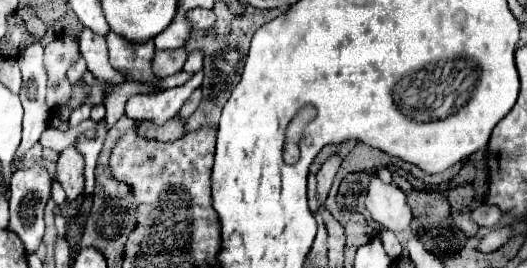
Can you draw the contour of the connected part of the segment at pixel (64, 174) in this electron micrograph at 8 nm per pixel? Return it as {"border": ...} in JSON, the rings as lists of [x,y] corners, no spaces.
{"border":[[[66,147],[60,153],[54,179],[64,187],[68,201],[84,193],[84,155],[76,147]]]}

